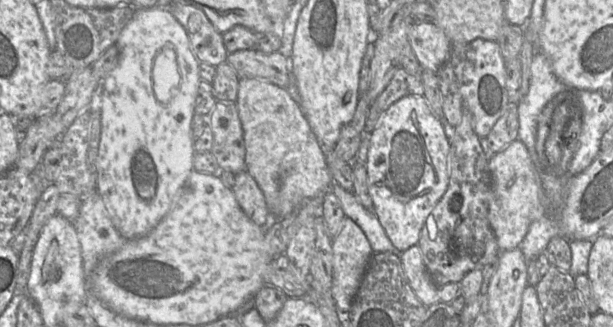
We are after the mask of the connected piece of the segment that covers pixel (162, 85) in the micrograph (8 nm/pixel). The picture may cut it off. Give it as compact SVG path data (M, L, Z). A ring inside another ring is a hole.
M164 47L156 56L152 68L153 92L160 102L168 102L180 83L176 53Z

